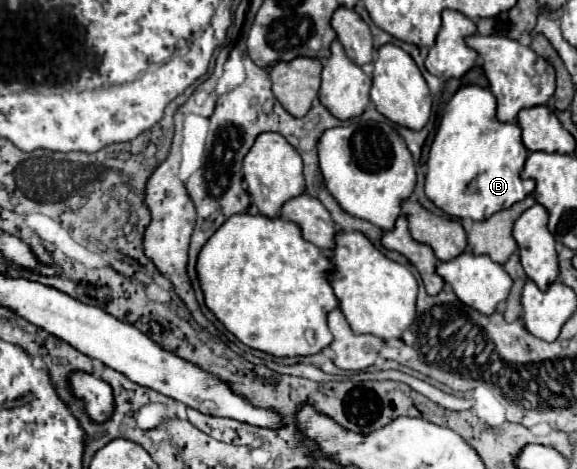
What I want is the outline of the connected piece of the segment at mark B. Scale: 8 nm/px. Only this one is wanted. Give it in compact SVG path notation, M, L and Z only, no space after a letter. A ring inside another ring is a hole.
M465 85L447 103L443 119L439 123L439 127L469 127L469 131L481 131L481 139L477 139L477 151L473 151L473 159L477 159L477 175L473 175L473 179L465 183L465 187L437 179L437 171L433 171L433 159L427 161L429 169L425 175L425 195L453 217L473 221L489 219L493 213L525 199L535 189L535 183L531 179L521 177L521 169L527 159L527 149L521 141L521 129L517 123L501 123L495 117L495 103L497 99L493 99L493 93L489 89L483 89L479 85ZM473 181L475 191L469 193L467 187Z

